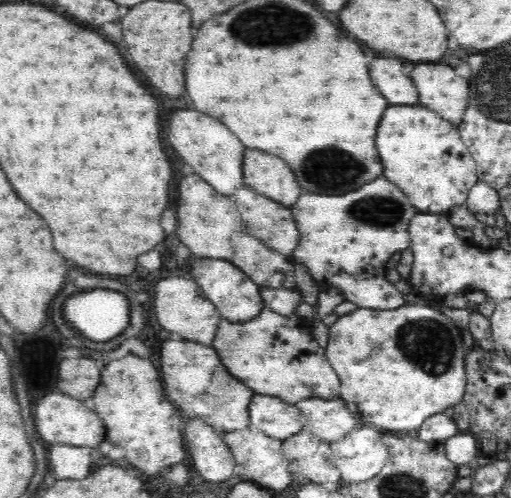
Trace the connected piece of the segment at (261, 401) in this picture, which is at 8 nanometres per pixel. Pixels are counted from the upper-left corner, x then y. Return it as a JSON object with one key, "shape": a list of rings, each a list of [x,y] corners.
{"shape":[[[269,395],[253,396],[247,413],[250,425],[262,434],[282,441],[304,429],[305,421],[295,405]]]}

